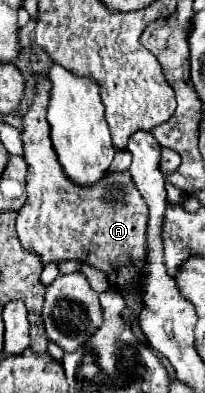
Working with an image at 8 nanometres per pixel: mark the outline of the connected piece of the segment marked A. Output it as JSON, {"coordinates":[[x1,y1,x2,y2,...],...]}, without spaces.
{"coordinates":[[37,80,37,98,31,110,25,114,25,130,21,134,25,144,25,162,29,166,27,172,27,202,19,210,17,218,17,234,23,242,25,250,33,250,41,256,41,262,63,262,63,260,79,260,89,264,107,274,109,284,115,290,133,290,141,292,145,266,147,266,147,220,149,220,149,206,141,192,137,190,135,182,131,180,129,170,125,172,107,172,101,180,93,186,79,186,61,168,61,162,51,146,49,124,47,124,47,94,49,94,49,80]]}

